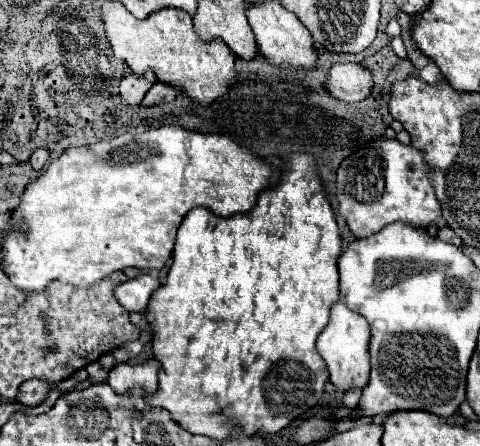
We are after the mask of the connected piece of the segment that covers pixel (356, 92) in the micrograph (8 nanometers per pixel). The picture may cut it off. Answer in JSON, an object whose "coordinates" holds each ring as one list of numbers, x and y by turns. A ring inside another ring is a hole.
{"coordinates":[[335,64,331,68,327,90,343,102,361,102,373,92,371,70,361,64]]}

